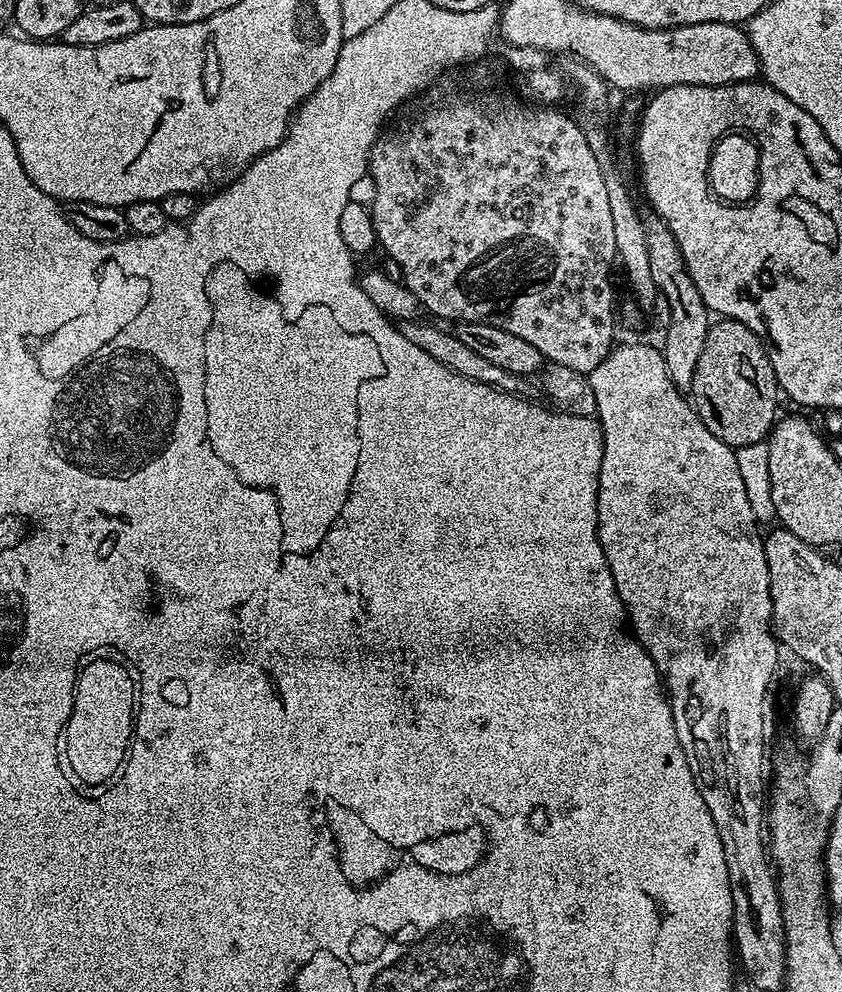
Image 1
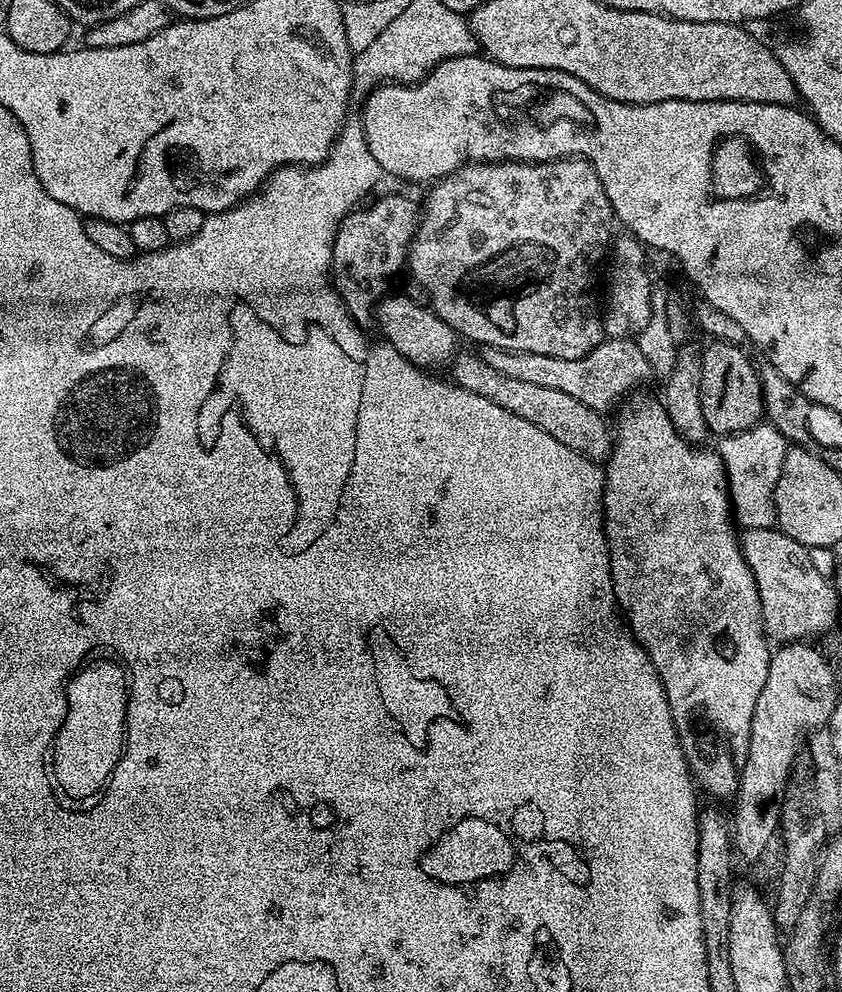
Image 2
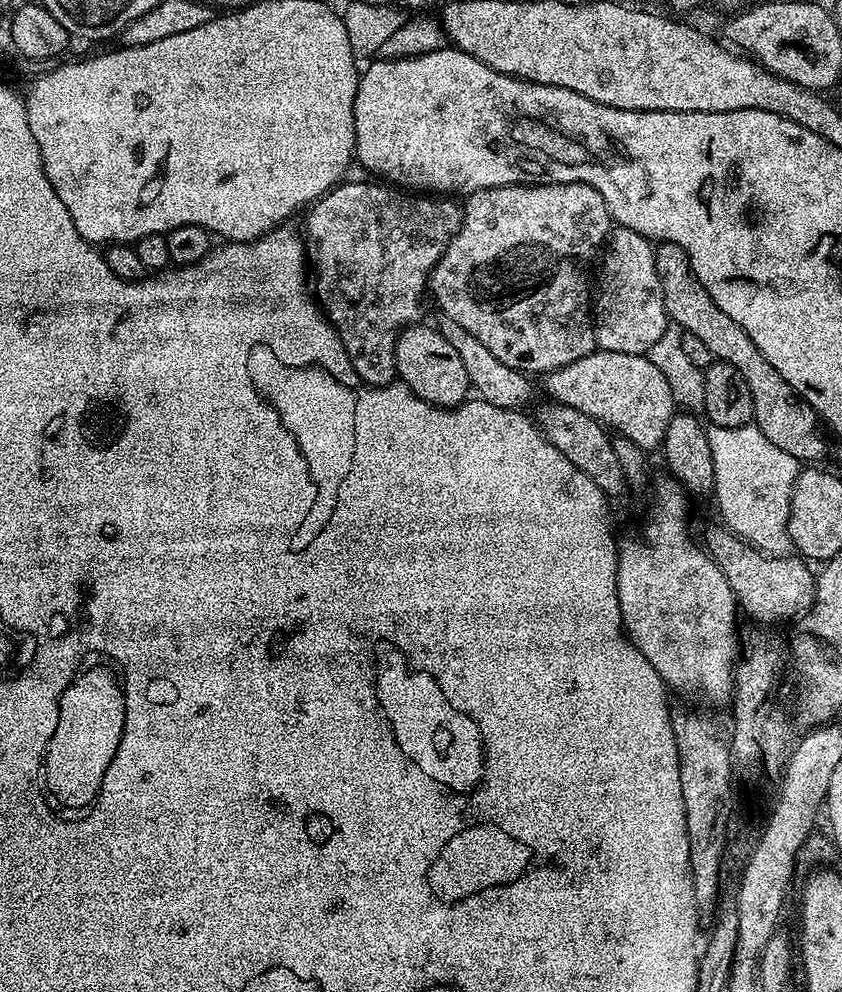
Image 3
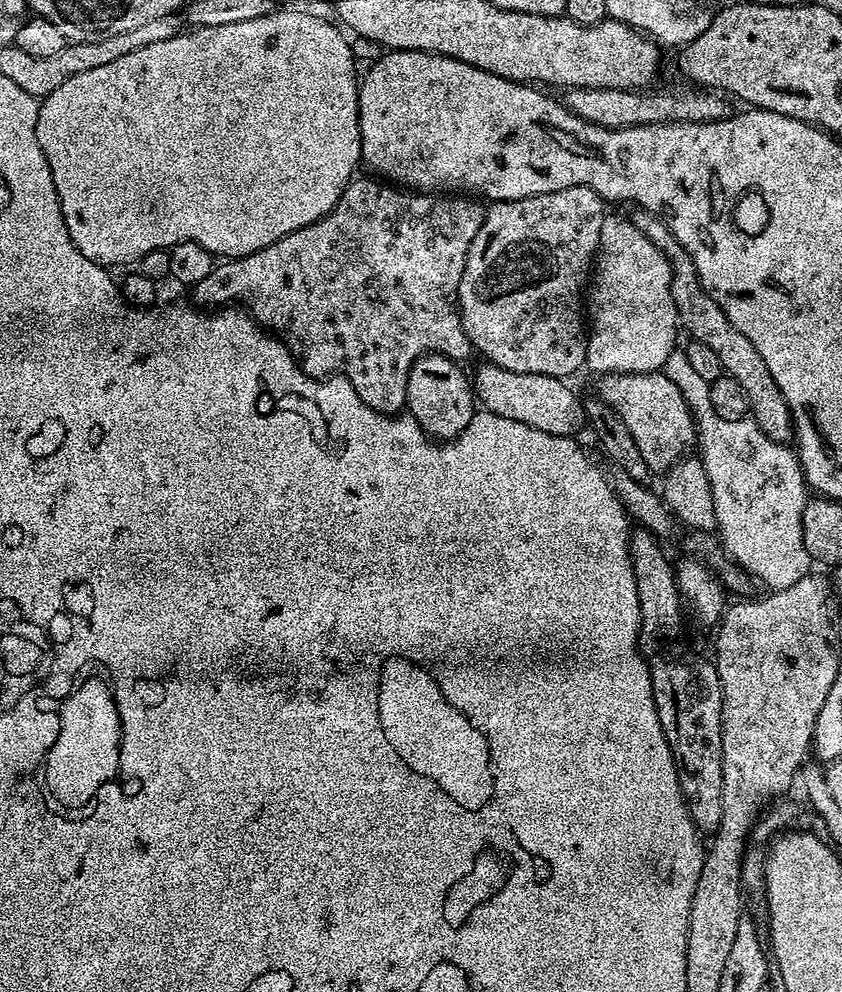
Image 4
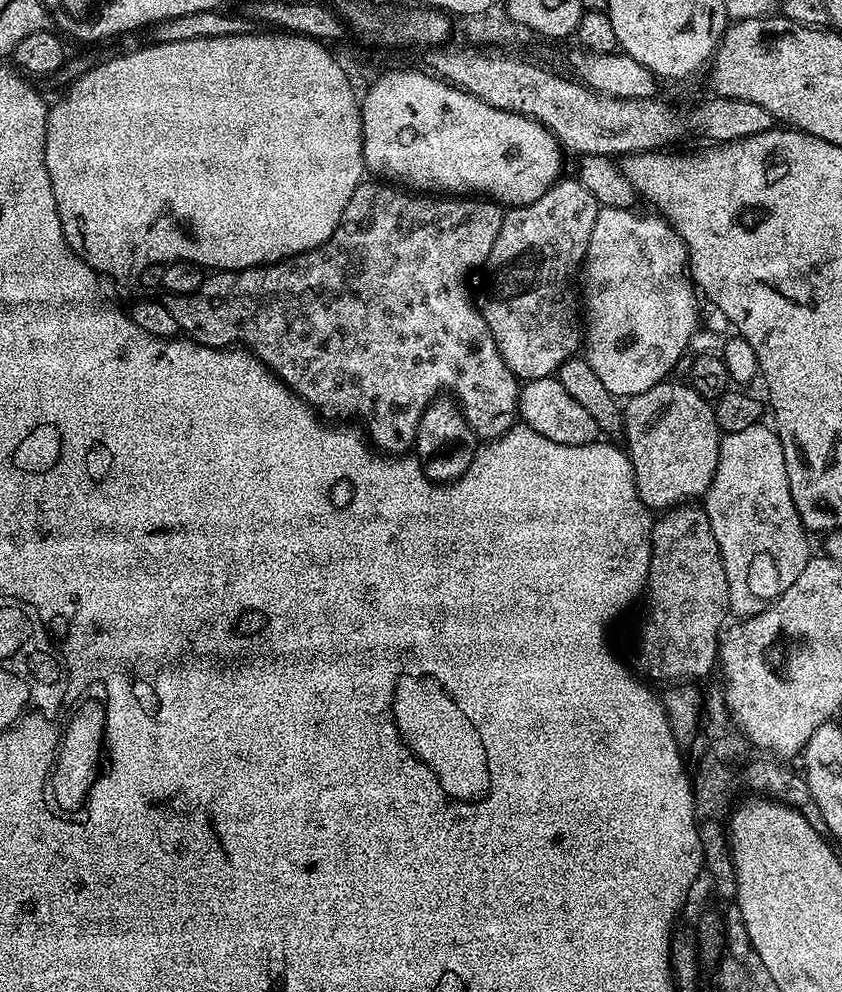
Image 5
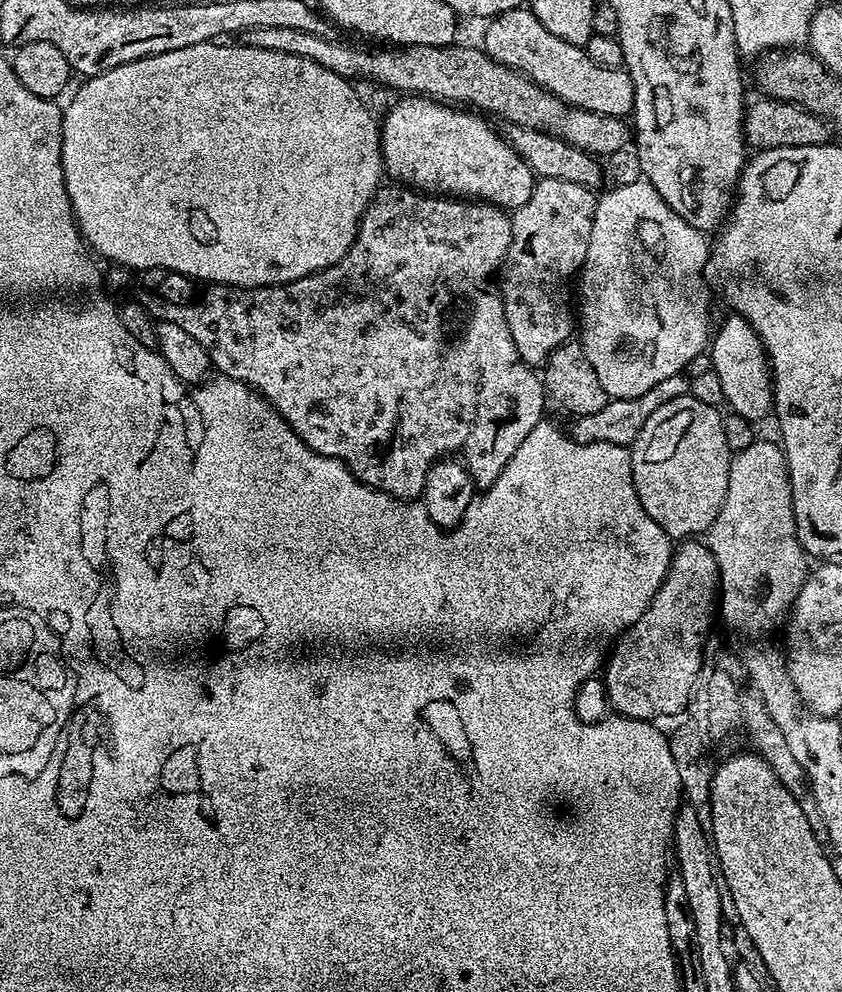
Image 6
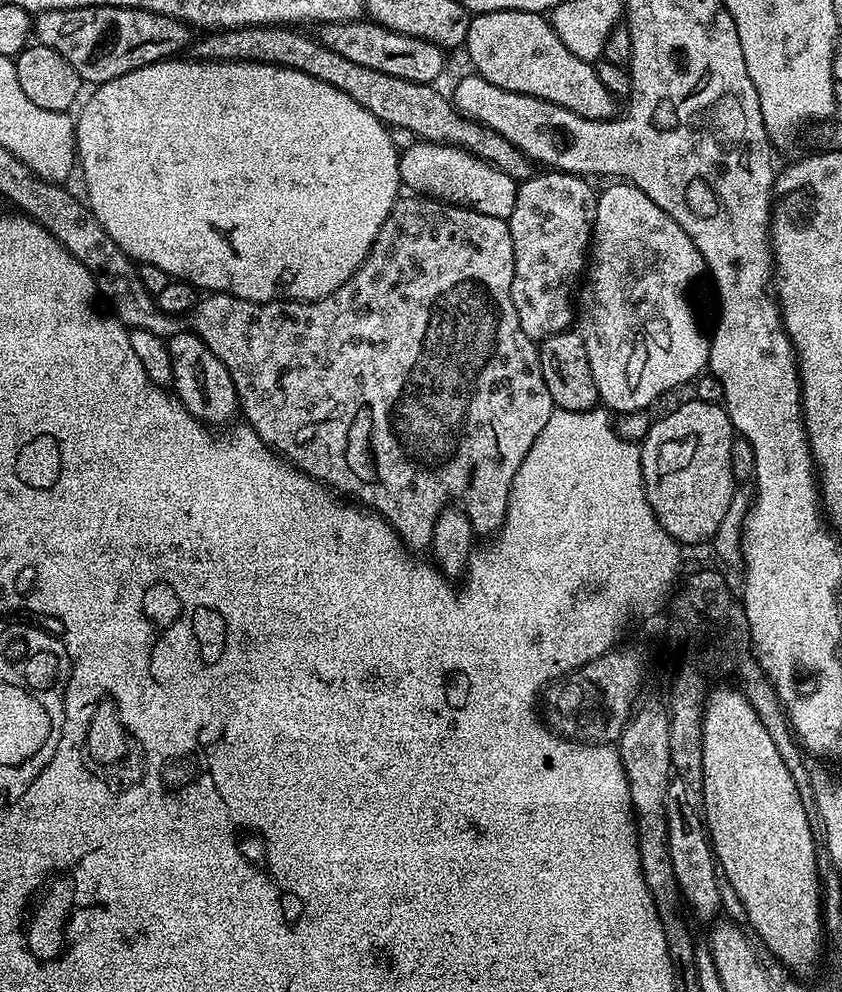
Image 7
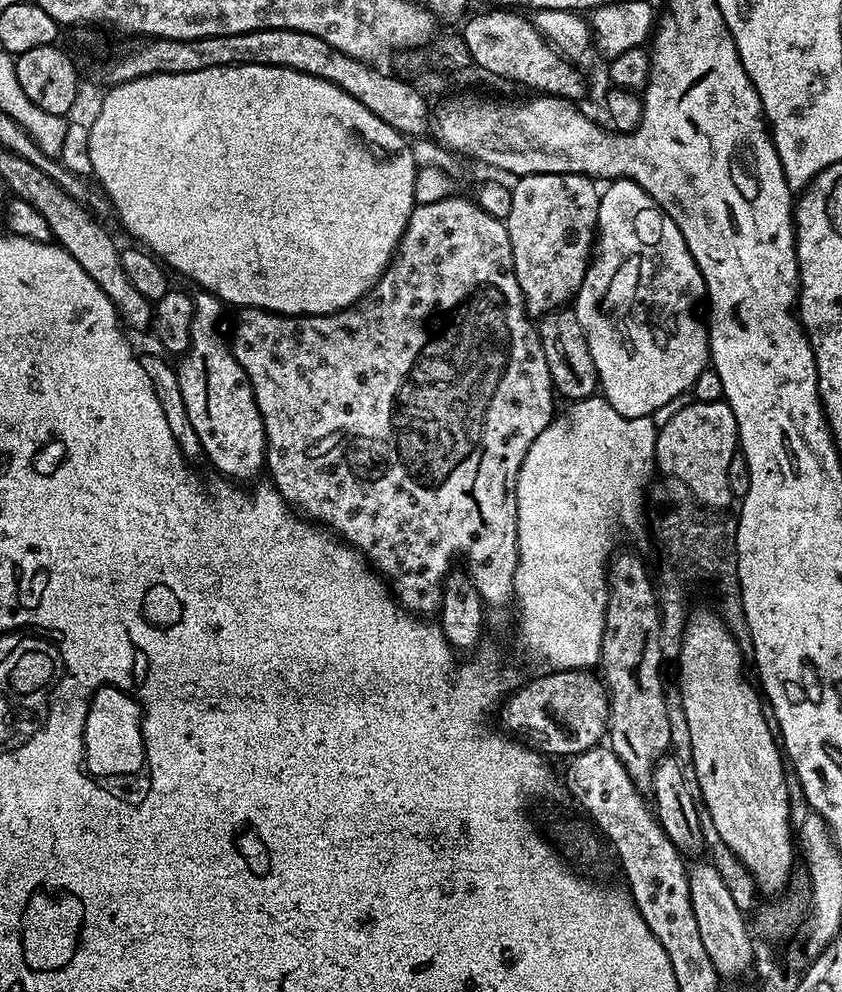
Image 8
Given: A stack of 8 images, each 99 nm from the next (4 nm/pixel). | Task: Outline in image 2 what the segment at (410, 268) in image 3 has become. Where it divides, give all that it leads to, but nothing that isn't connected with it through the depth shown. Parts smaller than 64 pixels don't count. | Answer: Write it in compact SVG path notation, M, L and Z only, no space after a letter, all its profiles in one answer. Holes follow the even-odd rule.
M380 196L376 201L373 202L373 204L366 204L367 203L349 212L348 215L344 217L344 220L340 224L339 228L336 229L334 246L332 247L332 270L330 273L332 277L332 286L336 289L336 292L340 296L340 301L342 301L348 308L348 312L351 314L353 320L355 320L356 323L361 326L367 325L366 322L368 319L370 321L373 319L374 309L376 308L377 304L380 303L385 293L389 291L388 283L390 283L400 271L402 273L405 271L406 261L408 258L408 247L410 247L412 244L412 239L414 239L416 236L416 226L418 223L418 204L416 208L415 202L412 201L408 196Z

